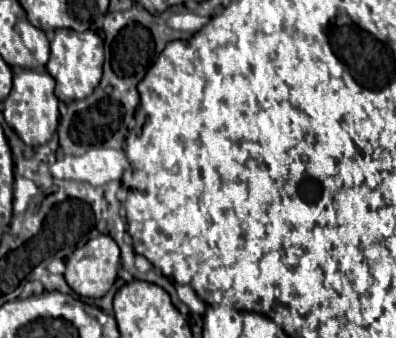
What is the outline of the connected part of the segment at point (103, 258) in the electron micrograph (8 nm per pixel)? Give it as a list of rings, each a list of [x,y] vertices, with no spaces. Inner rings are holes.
[[[98,235],[78,247],[64,271],[64,279],[80,297],[102,297],[117,279],[120,249],[108,235]]]

